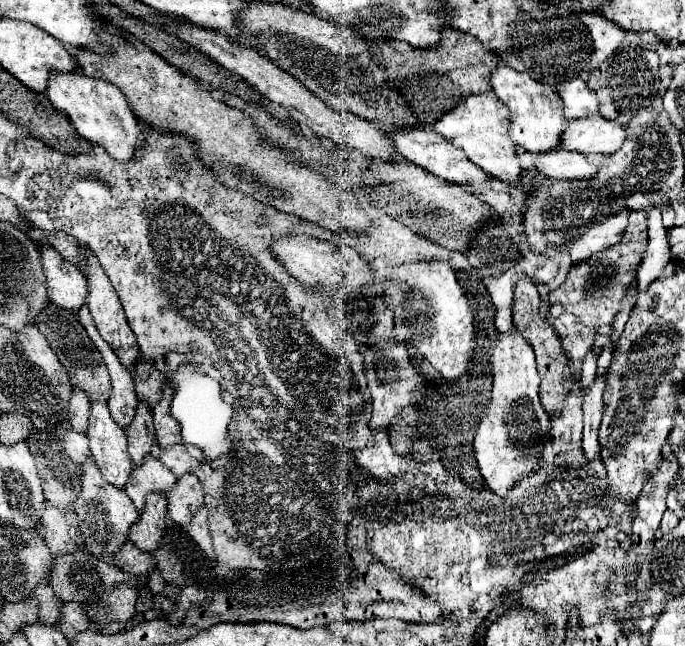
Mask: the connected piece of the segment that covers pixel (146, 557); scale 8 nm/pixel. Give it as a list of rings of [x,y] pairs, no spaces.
[[[129,541],[119,551],[117,559],[113,559],[113,565],[117,565],[121,571],[137,575],[137,577],[147,577],[155,569],[155,559],[149,553],[137,551],[137,547]]]

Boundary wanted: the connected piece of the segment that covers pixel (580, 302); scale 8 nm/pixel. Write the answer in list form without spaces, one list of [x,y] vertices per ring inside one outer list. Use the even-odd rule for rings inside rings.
[[[633,211],[621,243],[591,255],[583,263],[573,265],[565,283],[559,289],[553,289],[549,293],[549,303],[551,305],[561,303],[569,313],[579,317],[589,327],[613,325],[615,315],[621,309],[623,297],[627,295],[629,287],[633,287],[637,283],[637,267],[643,261],[643,253],[647,251],[647,241],[649,241],[649,237],[647,237],[647,213],[645,211]]]

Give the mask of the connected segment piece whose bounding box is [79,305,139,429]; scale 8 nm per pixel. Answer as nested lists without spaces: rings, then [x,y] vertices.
[[[81,307],[79,311],[79,321],[85,327],[87,335],[91,337],[91,341],[95,343],[95,347],[99,349],[99,353],[103,355],[103,361],[111,373],[111,381],[113,381],[113,391],[111,391],[111,399],[109,399],[109,411],[113,421],[121,427],[127,429],[133,423],[135,411],[137,411],[137,395],[135,395],[135,383],[133,383],[133,375],[119,365],[119,359],[115,355],[115,351],[101,339],[99,331],[95,329],[95,323],[91,319],[91,313],[85,307]]]

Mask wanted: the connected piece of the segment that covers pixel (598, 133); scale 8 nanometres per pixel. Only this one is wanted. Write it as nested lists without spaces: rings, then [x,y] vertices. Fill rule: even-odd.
[[[605,117],[593,119],[575,119],[569,121],[561,147],[579,153],[601,153],[611,155],[617,153],[627,139],[625,127],[617,121],[609,121]]]

